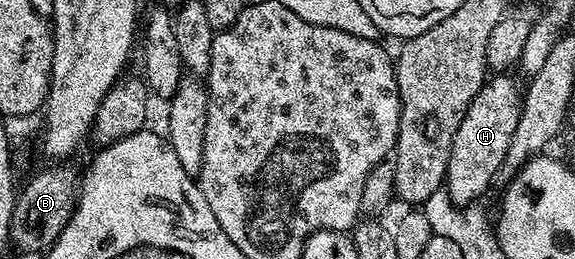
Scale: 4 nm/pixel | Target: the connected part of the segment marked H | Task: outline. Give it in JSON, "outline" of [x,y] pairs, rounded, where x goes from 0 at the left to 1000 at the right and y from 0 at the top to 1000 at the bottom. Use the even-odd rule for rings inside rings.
{"outline":[[[859,290],[840,320],[814,429],[807,429],[807,459],[800,459],[800,490],[793,490],[793,537],[786,537],[772,718],[790,792],[826,788],[838,768],[831,761],[850,737],[852,710],[861,710],[877,598],[883,598],[883,552],[890,552],[890,506],[897,506],[904,459],[908,382],[904,328],[901,344],[887,290]]]}

